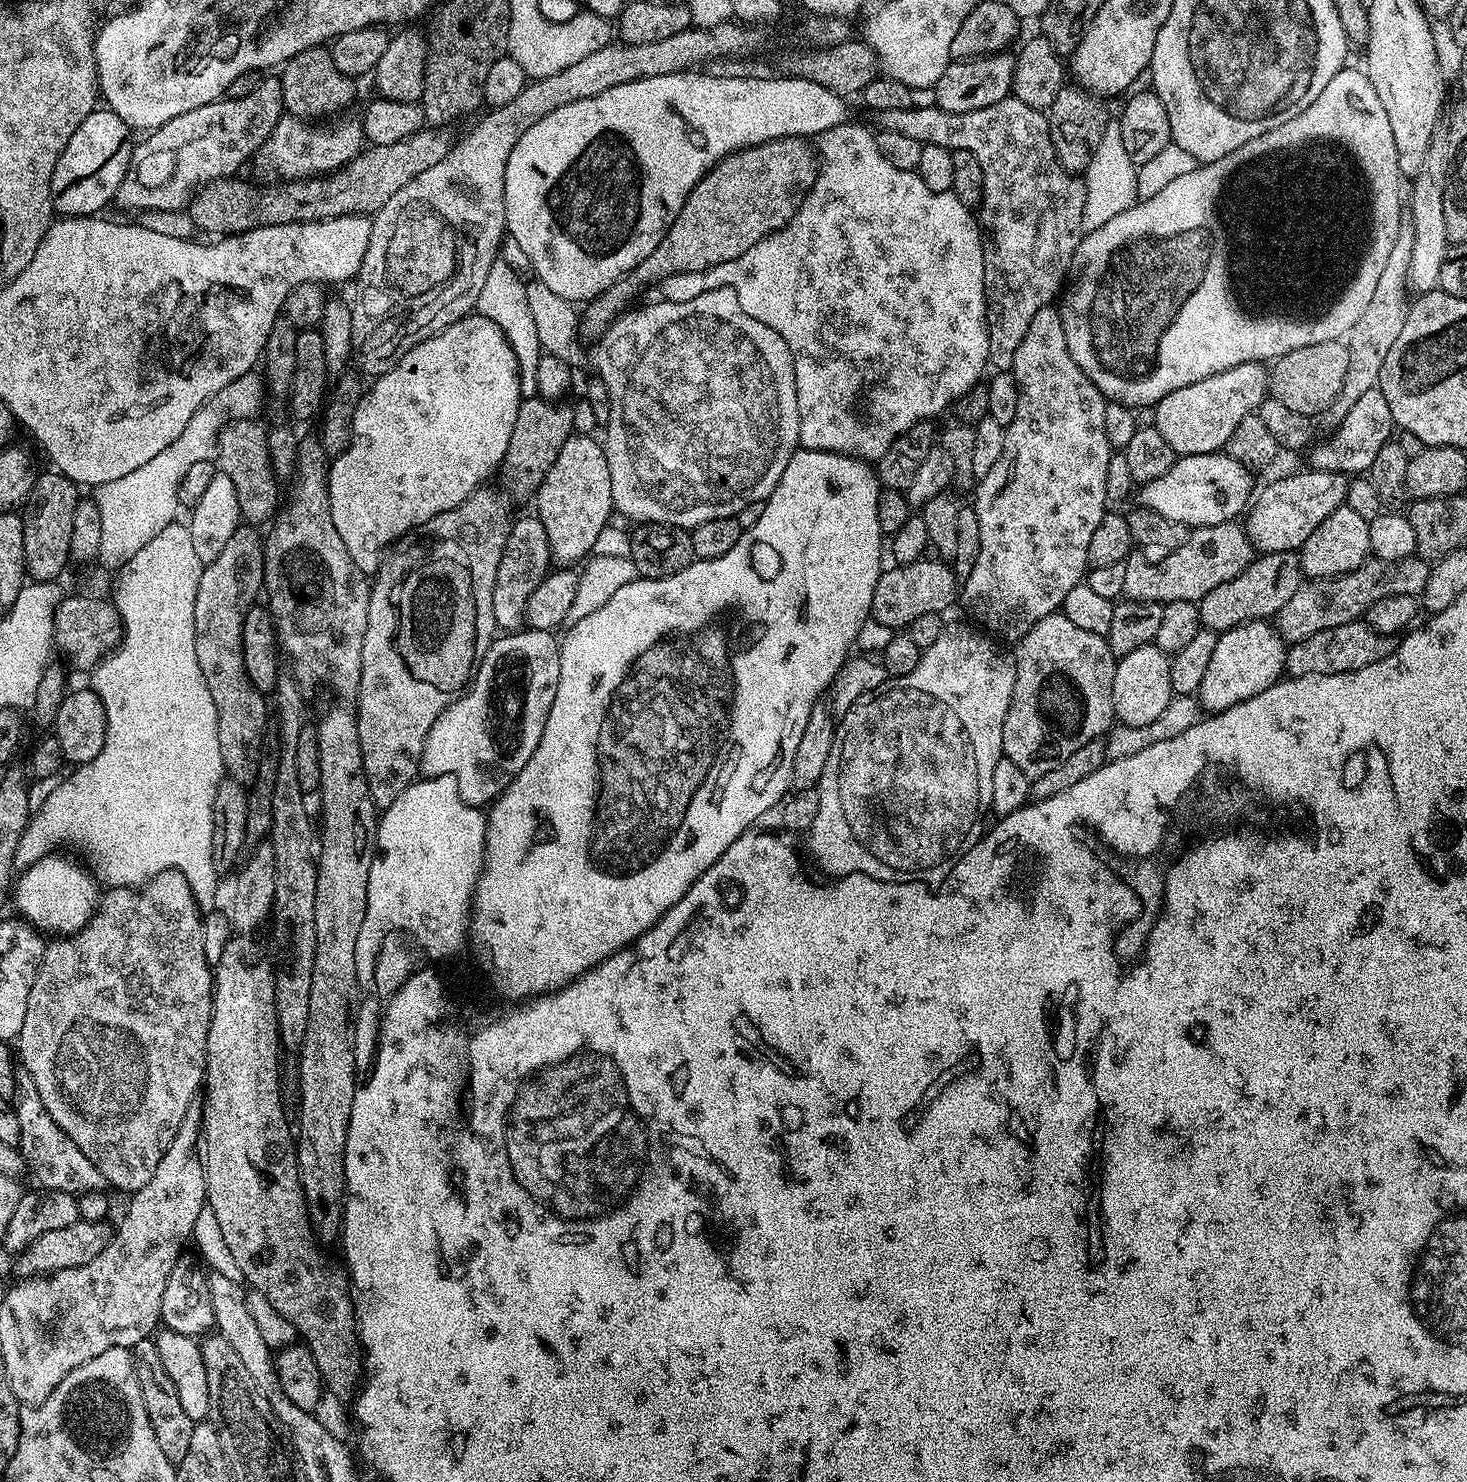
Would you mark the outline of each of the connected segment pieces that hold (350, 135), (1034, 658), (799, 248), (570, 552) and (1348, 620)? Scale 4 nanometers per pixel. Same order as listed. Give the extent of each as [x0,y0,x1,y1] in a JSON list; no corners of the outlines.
[[250,113,365,184],[1003,614,1117,778],[659,160,989,462],[534,436,614,566],[1275,555,1429,642]]

